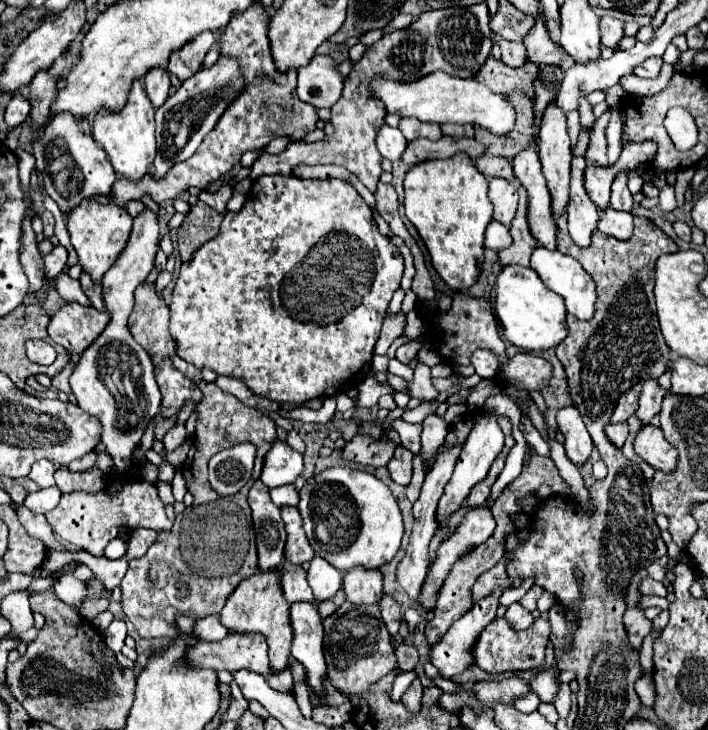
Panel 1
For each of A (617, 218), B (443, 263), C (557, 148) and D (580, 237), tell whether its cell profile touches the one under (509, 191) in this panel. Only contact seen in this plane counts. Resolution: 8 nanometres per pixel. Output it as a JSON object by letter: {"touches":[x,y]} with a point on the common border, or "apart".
{"A":"apart","B":{"touches":[493,207]},"C":"apart","D":"apart"}

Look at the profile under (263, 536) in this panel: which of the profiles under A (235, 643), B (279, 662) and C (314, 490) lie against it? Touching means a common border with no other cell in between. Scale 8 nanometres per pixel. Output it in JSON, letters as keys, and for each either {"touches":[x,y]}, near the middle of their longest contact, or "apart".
{"A":"apart","B":{"touches":[269,570]},"C":"apart"}

